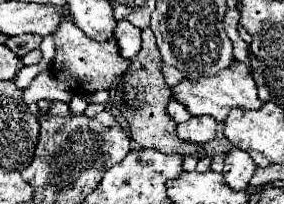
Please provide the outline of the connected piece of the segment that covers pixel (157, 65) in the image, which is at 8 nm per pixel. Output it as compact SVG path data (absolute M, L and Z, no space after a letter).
M147 27L141 31L141 51L131 59L127 81L125 81L125 93L121 95L121 115L127 121L129 137L143 149L157 149L161 153L177 153L177 155L197 155L201 153L199 145L193 145L189 141L181 141L175 135L175 123L165 113L165 107L171 99L171 89L167 87L163 75L161 75L161 55L155 45L153 31Z

